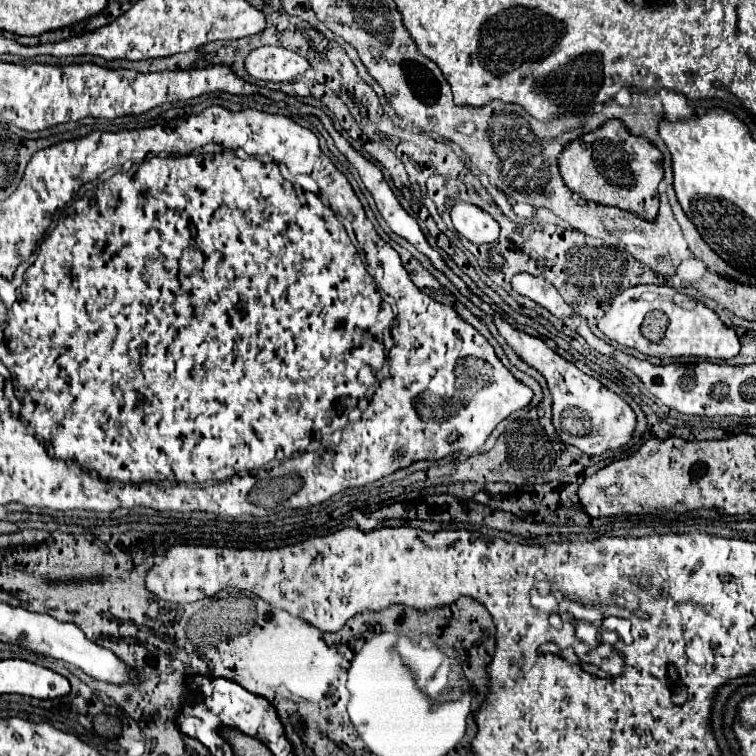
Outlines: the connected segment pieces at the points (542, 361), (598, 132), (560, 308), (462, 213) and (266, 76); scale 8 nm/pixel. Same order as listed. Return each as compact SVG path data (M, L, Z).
M500 314L494 316L494 320L500 324L500 336L516 350L516 354L546 378L554 398L552 424L566 444L580 448L584 454L600 456L608 450L618 450L626 442L630 442L636 428L636 414L618 394L602 386L596 378L580 372L572 362L566 362L552 348L548 348L544 340L512 328L500 318Z
M608 120L600 128L586 132L566 144L566 148L558 156L558 168L560 174L566 182L566 186L580 194L584 200L592 200L598 204L608 204L608 206L618 206L622 210L634 212L646 220L654 220L658 214L658 184L664 176L662 172L662 154L656 146L648 142L648 138L634 136L626 130L626 126L620 120Z
M516 274L512 278L512 290L522 294L522 296L528 296L530 300L534 300L536 304L544 306L546 310L550 310L558 320L562 320L568 328L572 328L574 332L578 332L594 350L600 352L600 346L602 346L602 354L604 354L604 342L594 342L594 334L592 330L588 328L586 324L586 318L584 316L578 316L564 300L562 296L558 294L558 290L542 280L542 278L536 278L536 276L530 276L530 274Z
M458 202L452 208L450 216L452 216L452 224L456 232L474 244L494 242L498 238L498 232L500 232L498 222L488 212L484 212L482 208L474 204Z
M262 46L252 50L246 58L246 70L252 78L270 82L290 82L302 76L310 62L296 52L278 46Z

